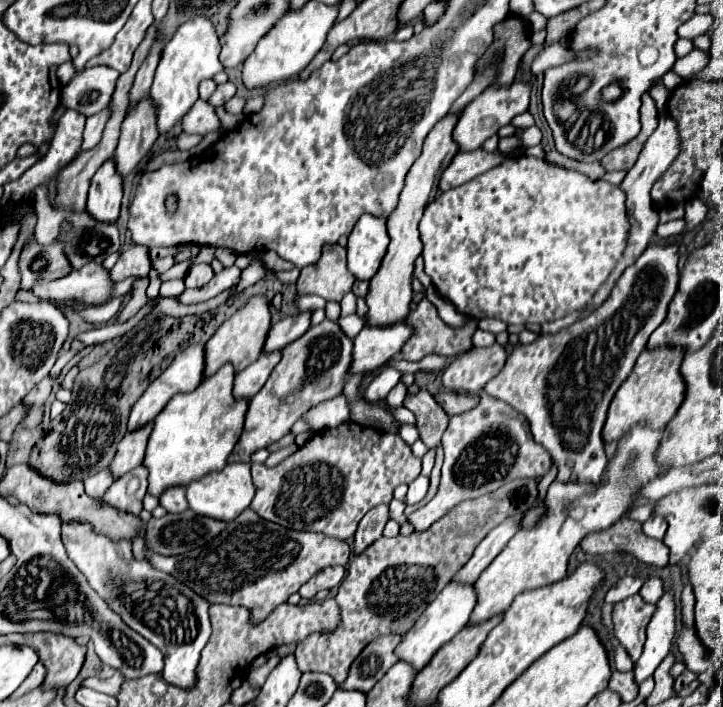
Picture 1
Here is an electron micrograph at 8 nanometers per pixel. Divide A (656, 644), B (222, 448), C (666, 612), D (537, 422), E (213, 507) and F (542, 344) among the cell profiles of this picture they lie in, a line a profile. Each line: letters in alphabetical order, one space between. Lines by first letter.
A C
B
D F
E

